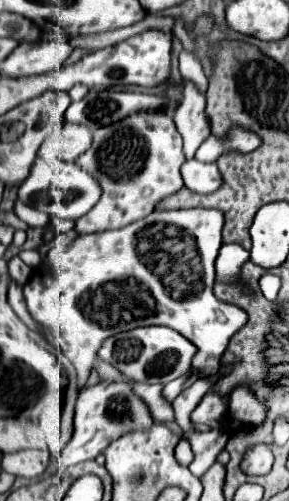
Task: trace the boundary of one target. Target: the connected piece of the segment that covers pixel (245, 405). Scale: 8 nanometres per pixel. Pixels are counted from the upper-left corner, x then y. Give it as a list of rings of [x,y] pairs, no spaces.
[[[241,383],[231,393],[231,405],[229,405],[231,417],[247,425],[261,425],[267,417],[267,411],[269,411],[267,405],[261,399],[257,399],[257,395],[251,391],[249,385]]]

